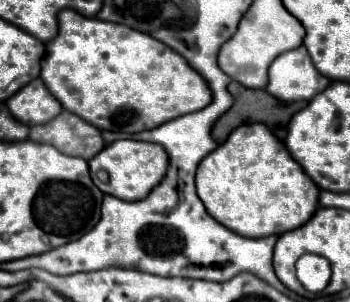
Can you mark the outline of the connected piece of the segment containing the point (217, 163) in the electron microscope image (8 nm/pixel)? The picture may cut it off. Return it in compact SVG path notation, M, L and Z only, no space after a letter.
M264 123L236 127L226 143L204 157L196 171L196 187L206 211L218 223L244 237L282 235L304 225L318 209L320 195L320 187Z

